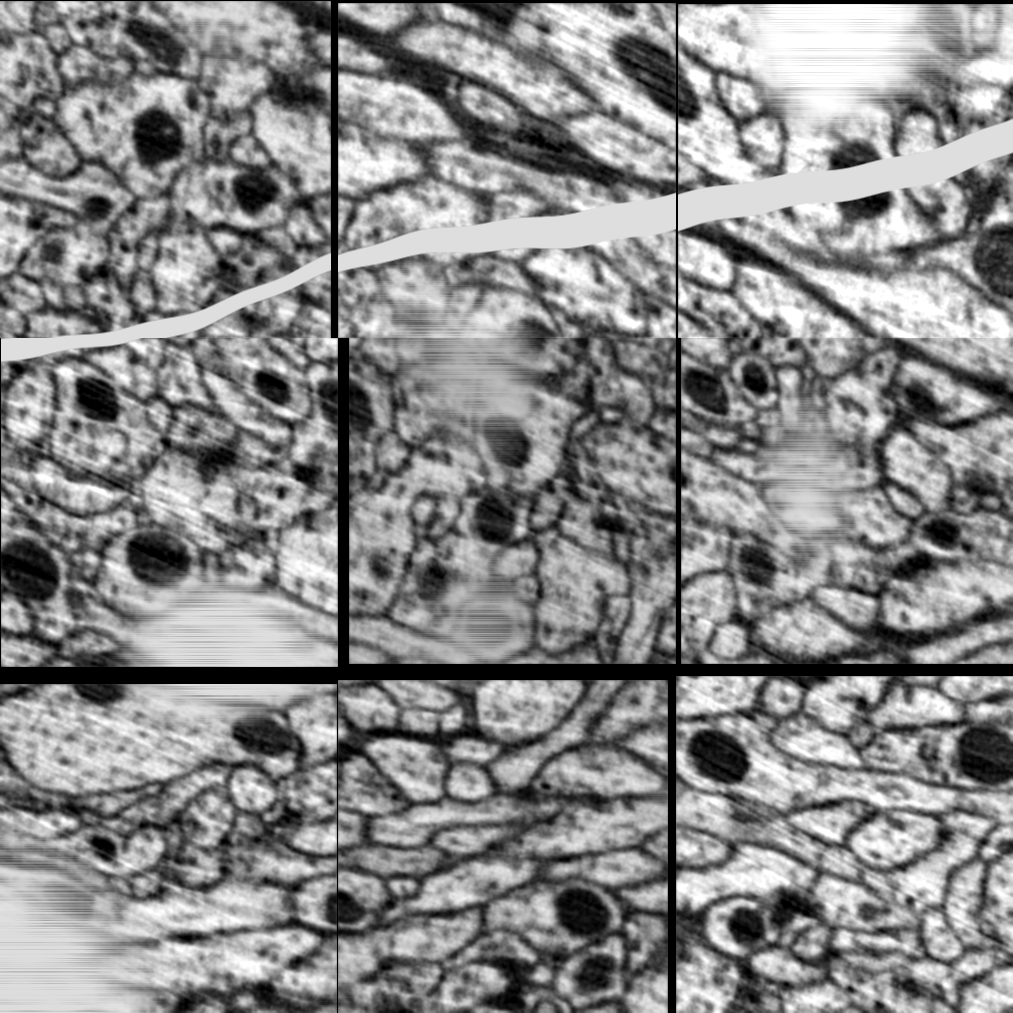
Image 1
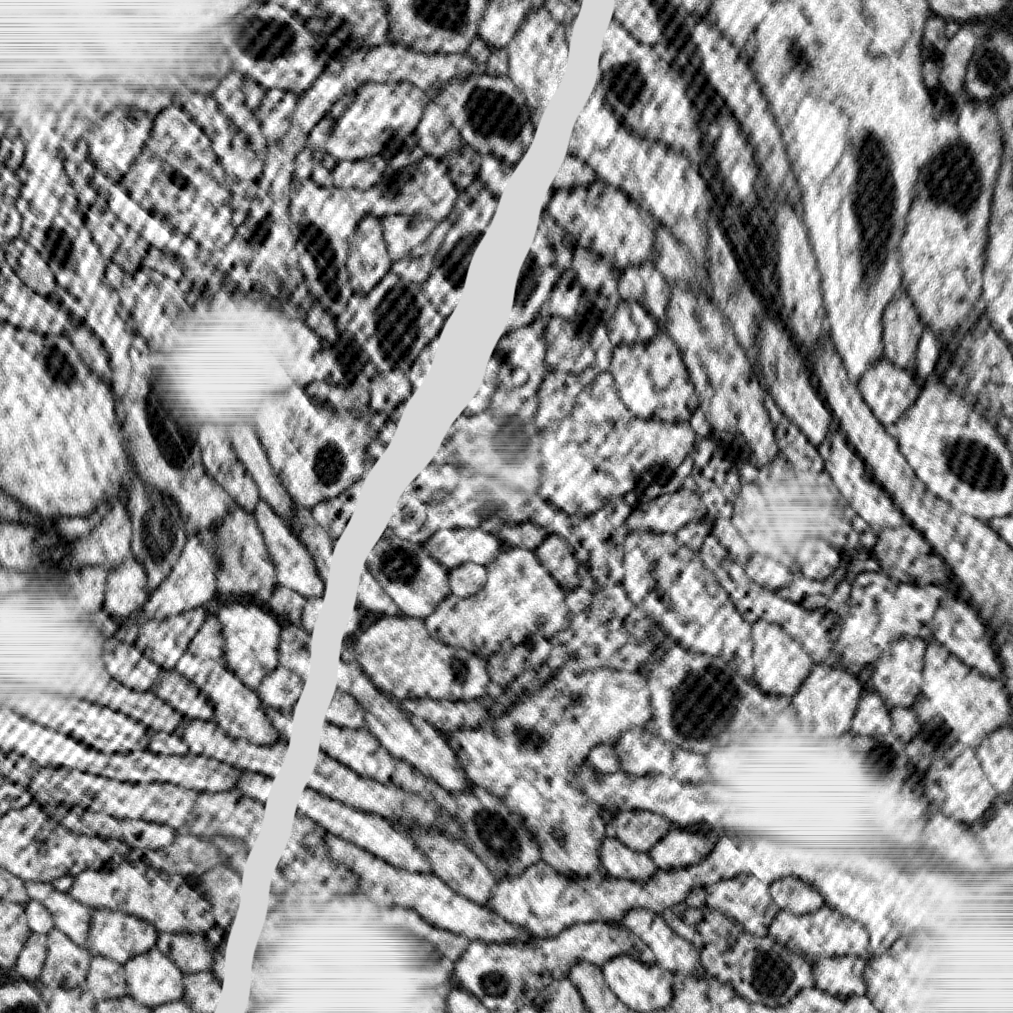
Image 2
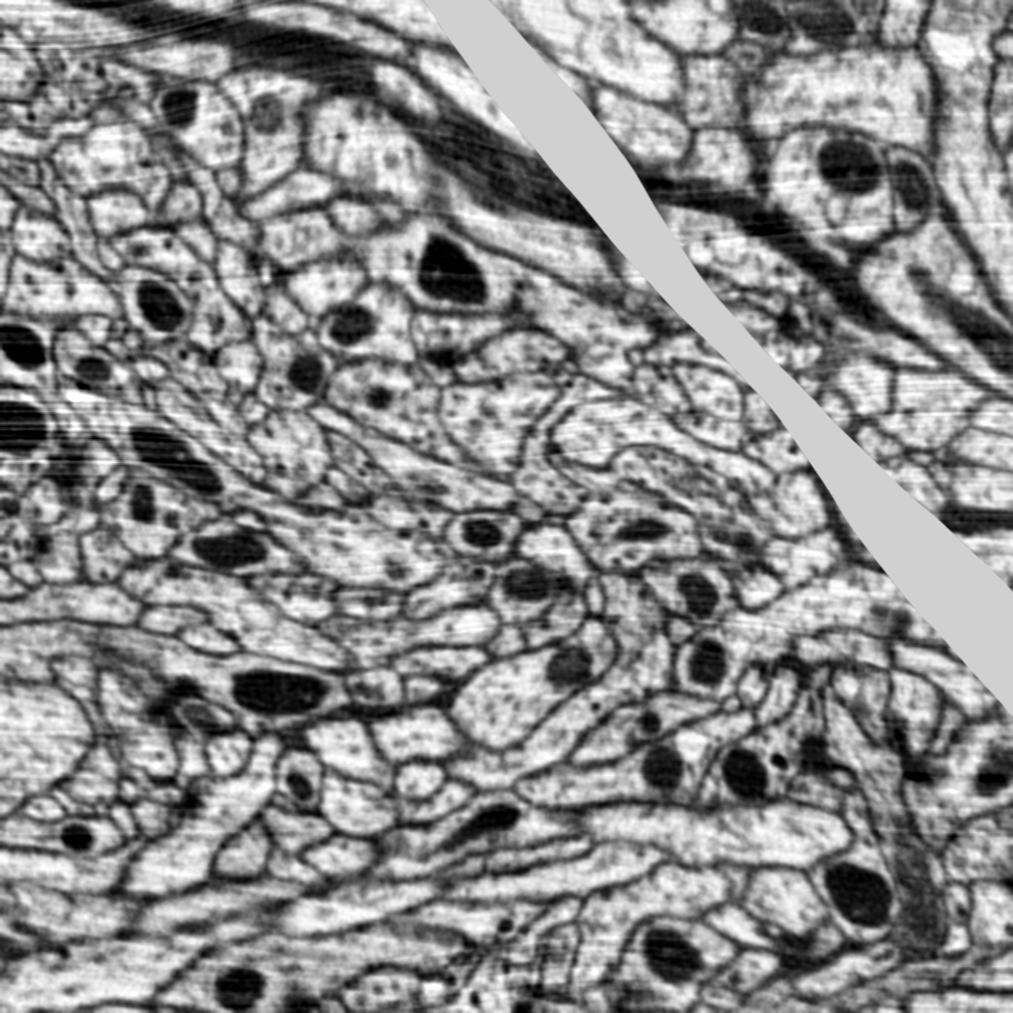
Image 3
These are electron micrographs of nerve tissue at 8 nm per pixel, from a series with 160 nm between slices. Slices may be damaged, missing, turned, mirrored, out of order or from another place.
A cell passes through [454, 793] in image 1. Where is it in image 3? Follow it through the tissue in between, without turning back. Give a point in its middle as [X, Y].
[411, 780]

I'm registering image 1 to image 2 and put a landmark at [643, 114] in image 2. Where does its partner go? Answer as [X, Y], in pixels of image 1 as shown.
[372, 120]

